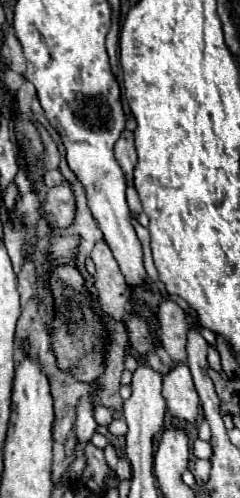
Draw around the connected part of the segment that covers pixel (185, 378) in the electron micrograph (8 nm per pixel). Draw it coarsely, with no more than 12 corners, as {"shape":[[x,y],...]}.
{"shape":[[178,363],[162,385],[168,413],[196,423],[200,399],[190,369]]}

